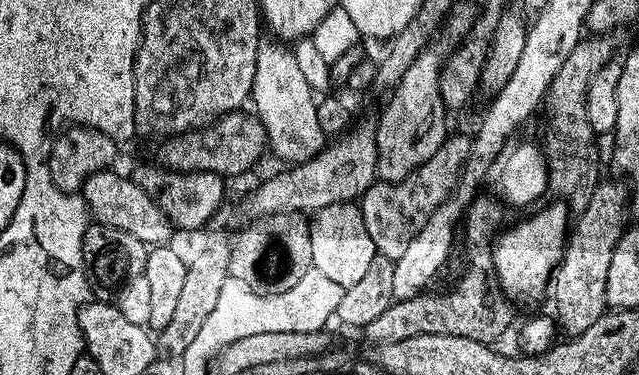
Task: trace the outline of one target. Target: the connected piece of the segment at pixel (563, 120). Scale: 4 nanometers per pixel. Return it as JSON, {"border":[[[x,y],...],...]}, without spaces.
{"border":[[[594,33],[589,37],[583,37],[576,49],[568,53],[564,65],[556,69],[556,77],[552,77],[552,85],[544,100],[545,106],[550,106],[550,124],[546,127],[546,143],[544,142],[548,187],[551,192],[555,191],[558,194],[555,196],[574,213],[581,213],[588,201],[592,201],[592,193],[600,182],[599,140],[588,121],[586,94],[588,85],[592,85],[592,77],[596,77],[596,73],[600,73],[600,69],[604,69],[604,65],[611,63],[617,56],[614,55],[618,51],[616,36],[614,33]]]}

